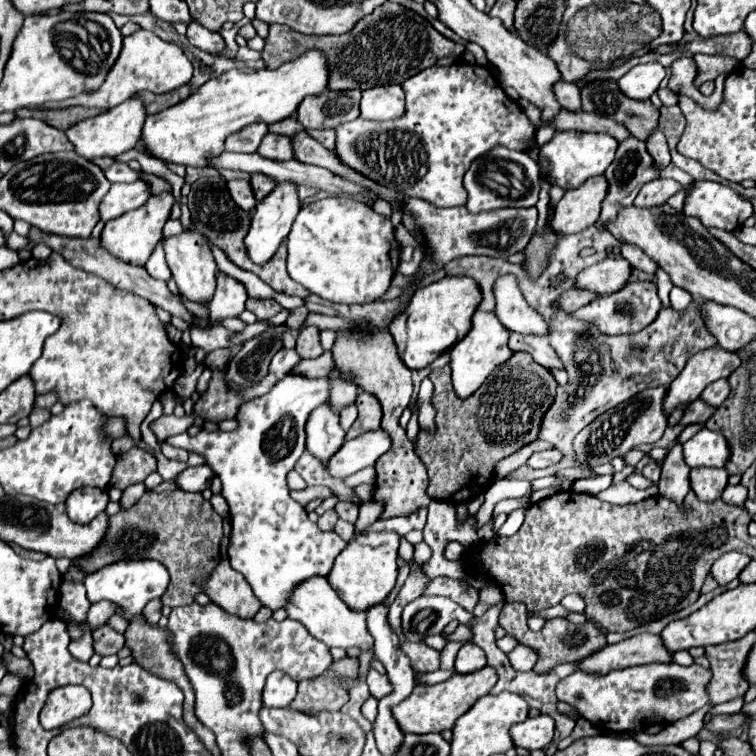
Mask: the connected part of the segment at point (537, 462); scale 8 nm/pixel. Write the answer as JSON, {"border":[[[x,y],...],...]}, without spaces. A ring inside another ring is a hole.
{"border":[[[556,449],[552,451],[540,451],[540,453],[534,453],[528,461],[530,467],[550,467],[550,465],[556,465],[564,455]]]}

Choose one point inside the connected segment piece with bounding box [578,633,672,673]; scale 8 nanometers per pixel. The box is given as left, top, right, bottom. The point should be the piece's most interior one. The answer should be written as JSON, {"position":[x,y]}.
{"position":[646,648]}

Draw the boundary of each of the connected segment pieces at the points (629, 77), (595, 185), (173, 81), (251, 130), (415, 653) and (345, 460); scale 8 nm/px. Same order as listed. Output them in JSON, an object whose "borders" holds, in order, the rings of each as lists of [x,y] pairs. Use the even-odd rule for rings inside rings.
{"borders":[[[[646,63],[632,67],[622,79],[618,79],[618,85],[624,95],[630,99],[650,99],[652,93],[656,93],[660,81],[666,77],[666,69],[660,63]]],[[[604,175],[590,177],[578,189],[566,191],[554,207],[554,217],[550,221],[552,229],[560,235],[568,235],[582,231],[588,225],[594,225],[600,217],[606,191],[608,181]]],[[[138,29],[132,35],[124,37],[124,47],[120,51],[120,57],[116,59],[116,65],[112,65],[112,69],[108,71],[108,77],[106,77],[104,85],[100,85],[100,89],[96,89],[92,93],[80,93],[68,101],[38,105],[34,109],[56,109],[56,107],[60,109],[60,107],[82,105],[82,107],[94,107],[94,109],[106,111],[106,109],[112,109],[118,103],[126,101],[130,95],[140,93],[144,89],[154,91],[154,93],[166,93],[166,91],[172,91],[176,87],[182,87],[190,81],[190,77],[192,77],[192,63],[178,45],[162,41],[152,31]]],[[[252,123],[252,125],[244,127],[240,133],[234,133],[226,139],[226,151],[254,153],[266,133],[268,133],[268,129],[264,123]]],[[[402,643],[402,651],[410,657],[412,669],[418,669],[422,673],[436,671],[440,667],[440,653],[426,643]]],[[[368,431],[352,441],[346,441],[336,455],[332,455],[326,463],[324,469],[332,477],[348,477],[364,467],[370,467],[378,461],[380,455],[384,455],[390,449],[390,437],[386,431]]]]}

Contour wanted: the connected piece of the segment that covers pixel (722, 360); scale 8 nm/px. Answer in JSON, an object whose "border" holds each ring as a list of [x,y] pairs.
{"border":[[[720,345],[708,347],[692,355],[682,373],[670,383],[666,395],[666,411],[672,413],[680,403],[692,403],[716,379],[730,377],[740,365],[740,357],[722,349]]]}

